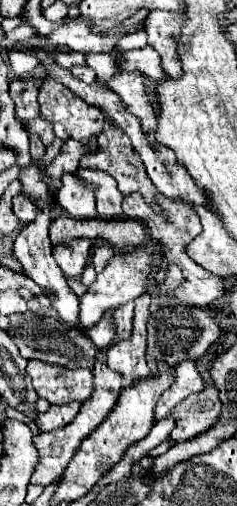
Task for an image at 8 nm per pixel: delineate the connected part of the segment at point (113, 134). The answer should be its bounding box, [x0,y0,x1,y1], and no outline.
[81,122,157,204]

